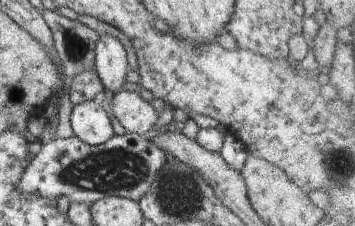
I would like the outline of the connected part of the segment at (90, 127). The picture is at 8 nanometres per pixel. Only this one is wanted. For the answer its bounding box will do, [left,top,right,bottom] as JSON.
[70,100,113,146]

